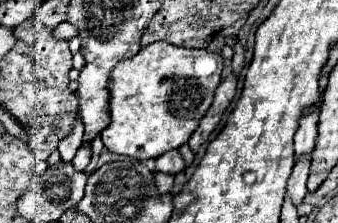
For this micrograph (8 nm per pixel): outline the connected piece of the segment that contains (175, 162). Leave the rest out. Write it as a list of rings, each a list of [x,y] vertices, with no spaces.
[[[167,150],[165,154],[155,158],[155,170],[157,172],[167,172],[167,174],[175,174],[179,170],[185,168],[185,162],[179,154],[179,150]]]

